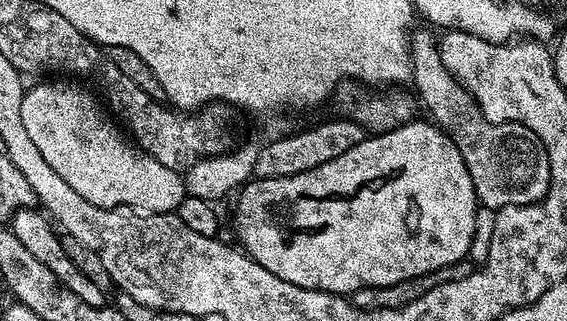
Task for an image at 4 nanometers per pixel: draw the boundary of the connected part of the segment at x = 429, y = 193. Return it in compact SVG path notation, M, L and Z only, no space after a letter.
M411 121L391 131L367 134L366 139L360 141L360 145L352 145L348 153L340 153L340 157L332 157L332 161L324 161L324 165L308 169L308 173L296 173L292 177L275 179L251 178L236 195L238 208L234 211L234 227L238 230L237 242L241 250L245 251L255 263L264 265L268 273L276 273L280 281L292 281L292 285L300 285L304 289L327 291L343 297L353 296L354 291L361 287L396 285L400 281L415 279L424 273L444 269L467 258L472 237L476 233L476 213L480 206L478 194L472 185L472 177L468 173L468 165L464 165L460 149L456 149L454 142L442 132L441 127L430 121L418 122Z

